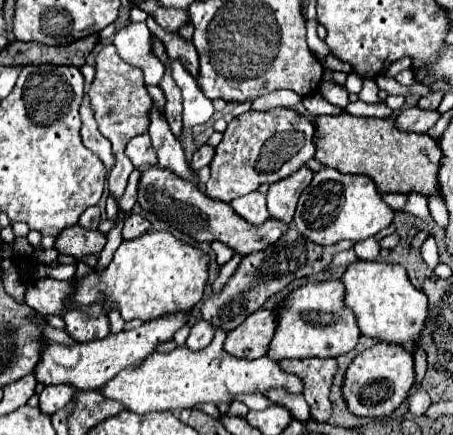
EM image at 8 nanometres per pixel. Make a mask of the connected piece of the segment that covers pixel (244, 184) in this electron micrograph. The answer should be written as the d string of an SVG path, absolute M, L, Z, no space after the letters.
M287 108L245 112L227 124L223 140L215 148L205 194L213 200L231 202L237 196L257 190L261 184L273 184L291 176L313 156L313 126L307 116L299 116Z

